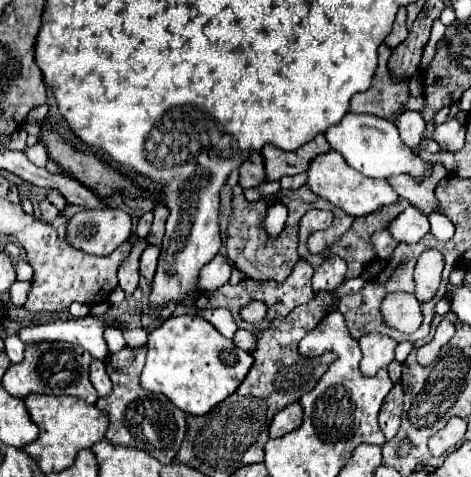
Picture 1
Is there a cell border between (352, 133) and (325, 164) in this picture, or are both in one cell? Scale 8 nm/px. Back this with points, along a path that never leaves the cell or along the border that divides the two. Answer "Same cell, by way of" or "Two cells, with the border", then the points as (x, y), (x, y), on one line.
Two cells, with the border (331, 150), (342, 154), (342, 157), (350, 167), (353, 167), (367, 178), (389, 180)

